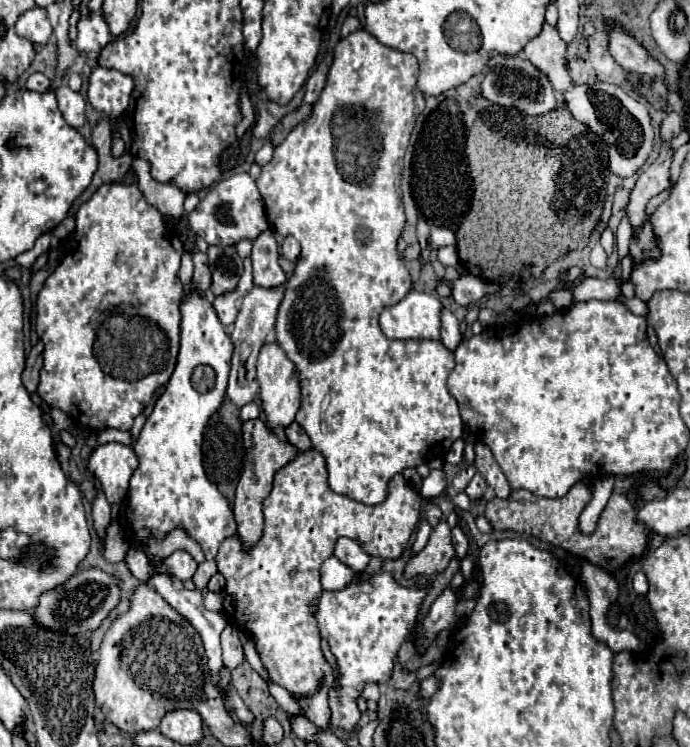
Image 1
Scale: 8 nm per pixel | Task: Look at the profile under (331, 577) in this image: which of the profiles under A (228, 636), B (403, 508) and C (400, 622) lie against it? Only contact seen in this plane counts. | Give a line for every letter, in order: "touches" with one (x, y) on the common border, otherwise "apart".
A: apart
B: touches (320, 572)
C: touches (345, 587)

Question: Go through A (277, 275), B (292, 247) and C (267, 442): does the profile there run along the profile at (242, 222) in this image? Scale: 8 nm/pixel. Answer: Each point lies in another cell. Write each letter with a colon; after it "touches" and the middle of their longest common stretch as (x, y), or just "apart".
A: touches (259, 232)
B: apart
C: apart

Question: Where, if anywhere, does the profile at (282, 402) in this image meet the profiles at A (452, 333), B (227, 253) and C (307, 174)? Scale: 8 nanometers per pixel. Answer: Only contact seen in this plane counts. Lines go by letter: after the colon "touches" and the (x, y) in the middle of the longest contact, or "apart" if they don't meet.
A: apart
B: apart
C: touches (297, 375)

